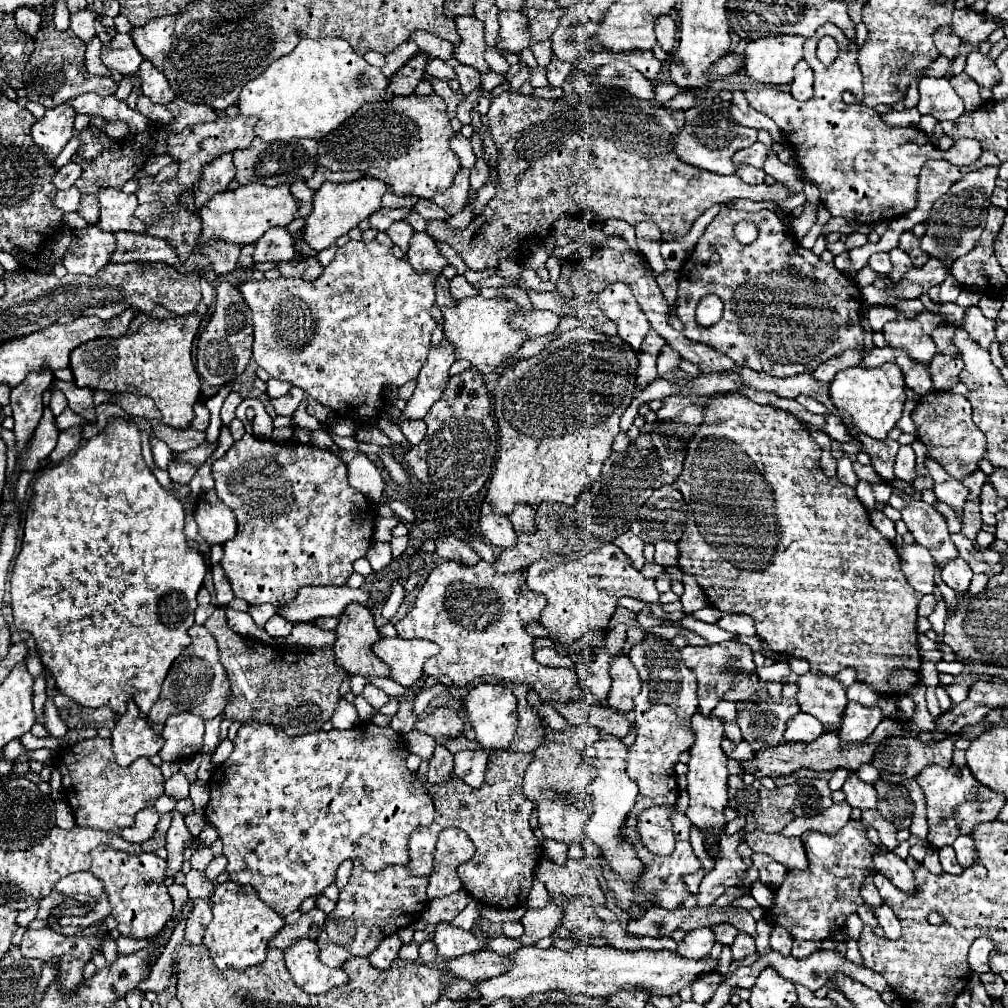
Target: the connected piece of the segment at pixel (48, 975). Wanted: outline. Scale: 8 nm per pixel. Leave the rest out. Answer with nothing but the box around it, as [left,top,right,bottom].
[34,964,56,1002]

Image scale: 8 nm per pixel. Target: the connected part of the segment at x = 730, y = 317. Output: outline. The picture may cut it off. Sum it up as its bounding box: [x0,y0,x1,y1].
[676,208,862,378]

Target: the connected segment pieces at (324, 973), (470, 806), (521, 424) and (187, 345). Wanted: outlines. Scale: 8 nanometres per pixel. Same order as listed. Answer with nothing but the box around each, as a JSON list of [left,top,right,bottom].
[[284,940,350,994],[406,750,542,910],[486,328,638,516],[70,300,208,428]]

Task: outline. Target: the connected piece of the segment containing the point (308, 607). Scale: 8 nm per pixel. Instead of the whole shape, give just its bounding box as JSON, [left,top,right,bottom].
[278,584,374,622]

